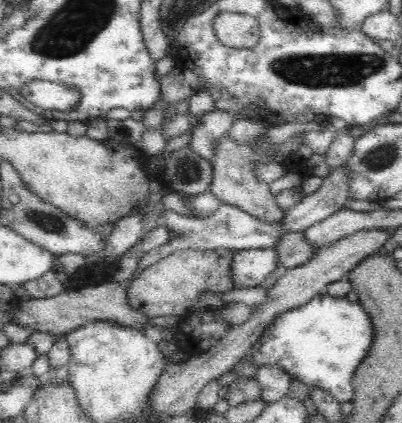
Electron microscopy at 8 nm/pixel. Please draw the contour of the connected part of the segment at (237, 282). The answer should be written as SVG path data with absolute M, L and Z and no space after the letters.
M272 248L236 251L230 259L232 289L260 286L272 273L277 261L277 250Z

